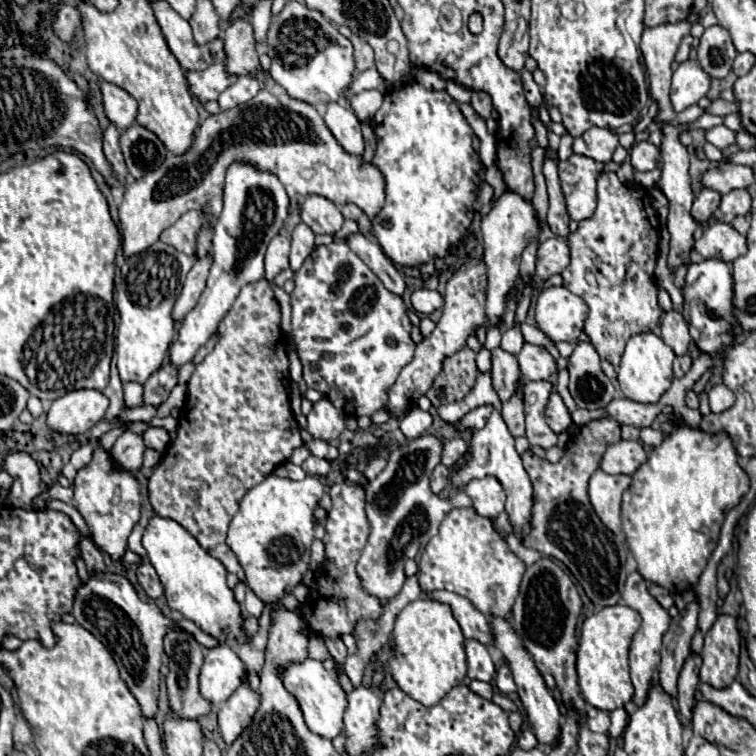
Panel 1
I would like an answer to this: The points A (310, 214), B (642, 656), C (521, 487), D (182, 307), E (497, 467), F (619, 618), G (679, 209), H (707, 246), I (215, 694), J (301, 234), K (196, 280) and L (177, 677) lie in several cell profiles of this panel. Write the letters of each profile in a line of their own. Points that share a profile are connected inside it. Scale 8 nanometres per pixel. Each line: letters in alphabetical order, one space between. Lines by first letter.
A
B
C E
D K
F
G
H
I
J
L

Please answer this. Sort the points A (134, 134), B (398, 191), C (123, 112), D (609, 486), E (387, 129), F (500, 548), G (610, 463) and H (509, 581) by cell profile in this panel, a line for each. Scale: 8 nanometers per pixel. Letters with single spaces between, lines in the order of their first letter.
A
B E
C
D
F H
G

